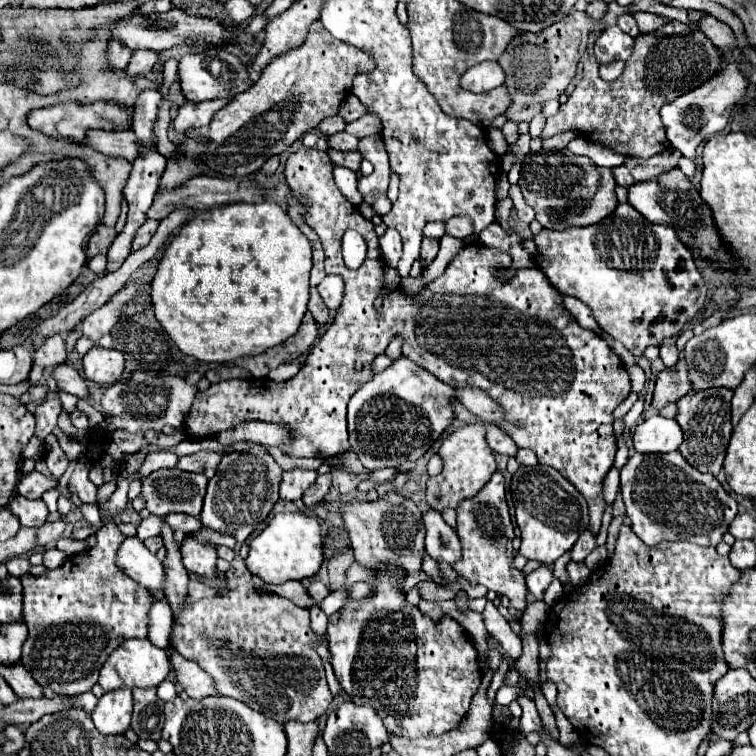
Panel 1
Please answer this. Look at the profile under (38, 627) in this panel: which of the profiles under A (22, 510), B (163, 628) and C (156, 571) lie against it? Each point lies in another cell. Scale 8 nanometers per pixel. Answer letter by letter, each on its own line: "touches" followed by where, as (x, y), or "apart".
A: apart
B: touches (148, 618)
C: touches (125, 573)

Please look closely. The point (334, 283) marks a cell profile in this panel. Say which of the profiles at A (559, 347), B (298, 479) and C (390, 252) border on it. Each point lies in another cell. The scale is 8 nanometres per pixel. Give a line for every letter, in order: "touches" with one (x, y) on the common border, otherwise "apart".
A: touches (344, 287)
B: apart
C: apart

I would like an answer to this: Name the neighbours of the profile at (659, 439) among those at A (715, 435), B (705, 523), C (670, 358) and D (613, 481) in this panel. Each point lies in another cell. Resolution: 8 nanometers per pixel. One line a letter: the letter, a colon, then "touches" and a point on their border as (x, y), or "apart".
A: touches (681, 430)
B: touches (656, 452)
C: apart
D: apart

